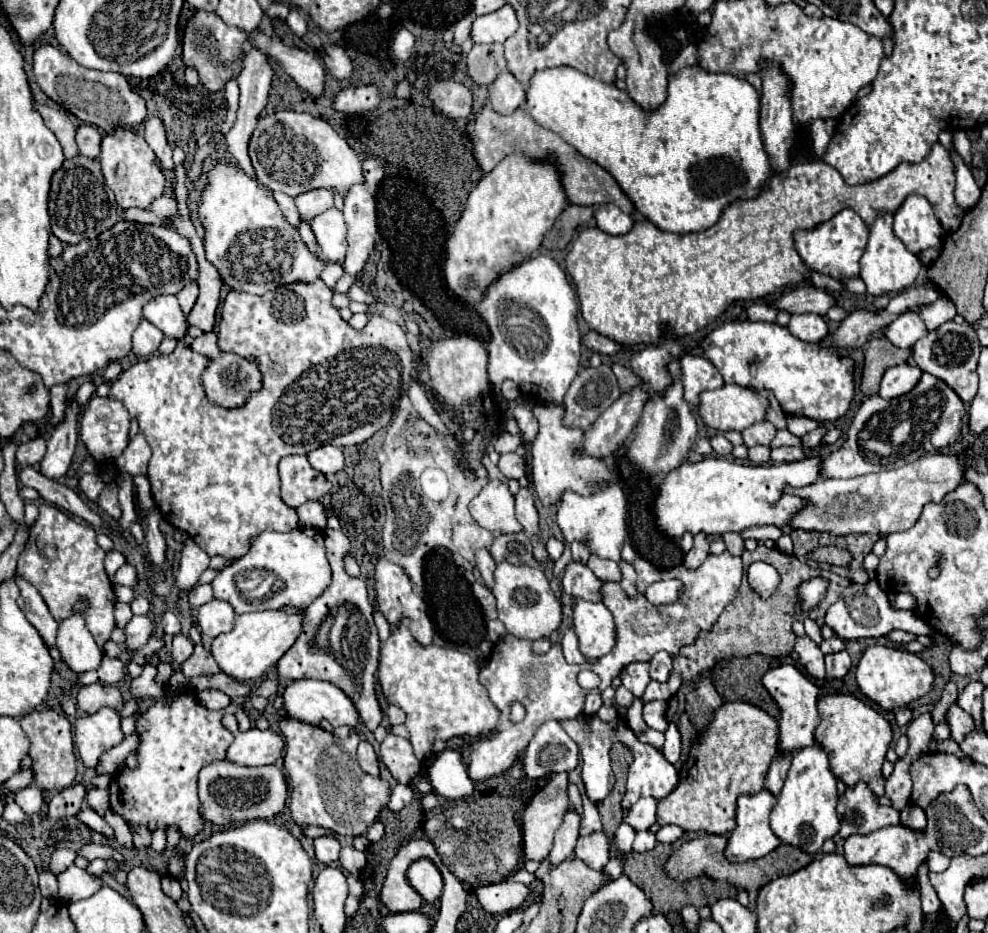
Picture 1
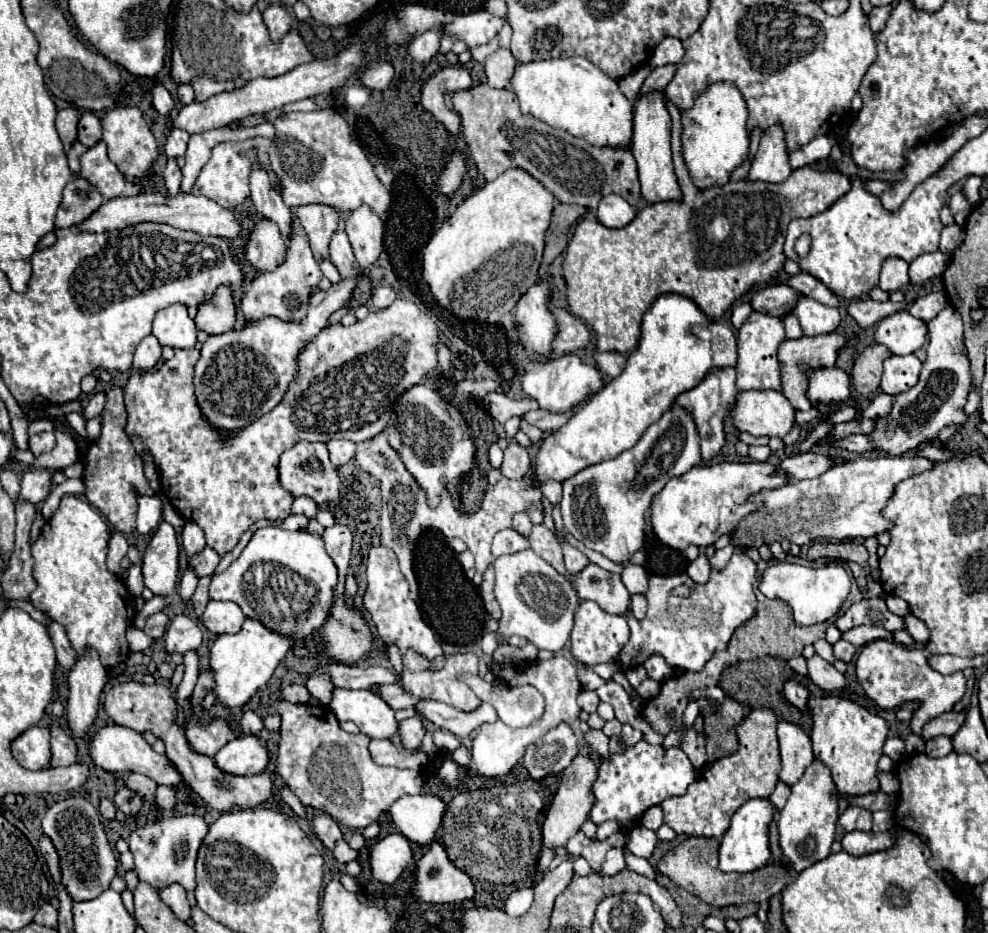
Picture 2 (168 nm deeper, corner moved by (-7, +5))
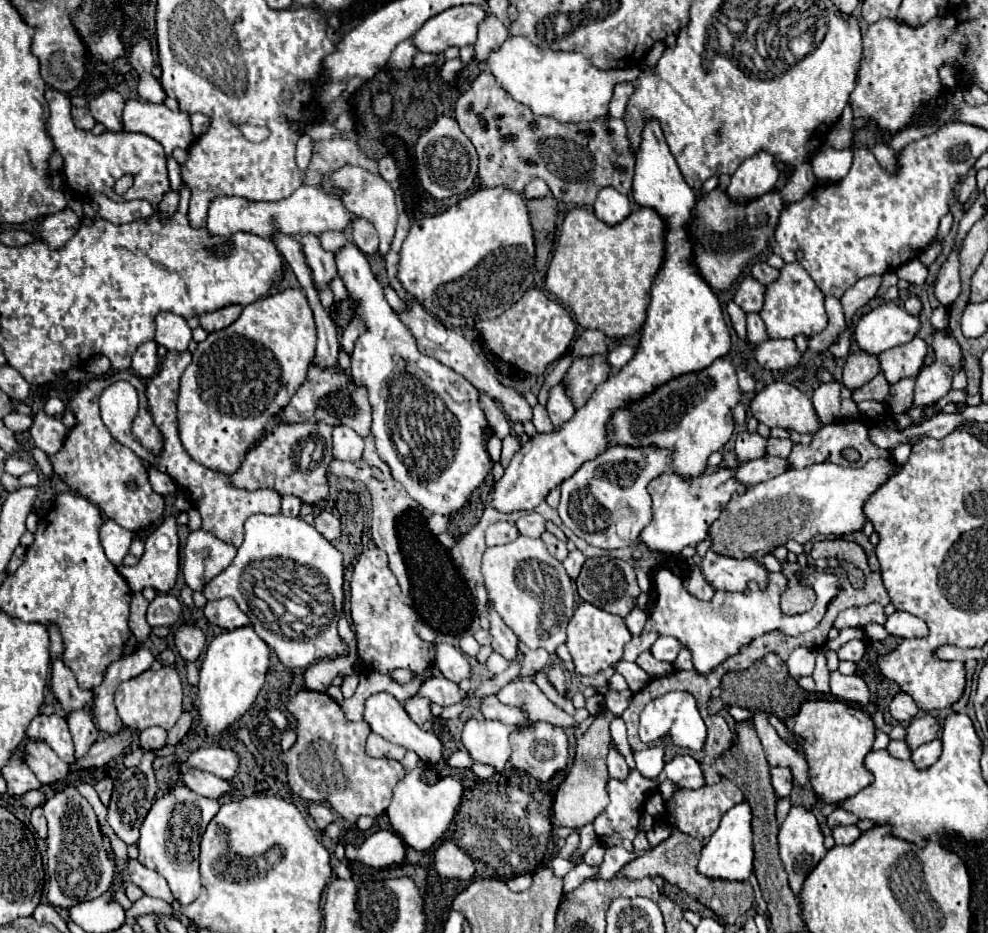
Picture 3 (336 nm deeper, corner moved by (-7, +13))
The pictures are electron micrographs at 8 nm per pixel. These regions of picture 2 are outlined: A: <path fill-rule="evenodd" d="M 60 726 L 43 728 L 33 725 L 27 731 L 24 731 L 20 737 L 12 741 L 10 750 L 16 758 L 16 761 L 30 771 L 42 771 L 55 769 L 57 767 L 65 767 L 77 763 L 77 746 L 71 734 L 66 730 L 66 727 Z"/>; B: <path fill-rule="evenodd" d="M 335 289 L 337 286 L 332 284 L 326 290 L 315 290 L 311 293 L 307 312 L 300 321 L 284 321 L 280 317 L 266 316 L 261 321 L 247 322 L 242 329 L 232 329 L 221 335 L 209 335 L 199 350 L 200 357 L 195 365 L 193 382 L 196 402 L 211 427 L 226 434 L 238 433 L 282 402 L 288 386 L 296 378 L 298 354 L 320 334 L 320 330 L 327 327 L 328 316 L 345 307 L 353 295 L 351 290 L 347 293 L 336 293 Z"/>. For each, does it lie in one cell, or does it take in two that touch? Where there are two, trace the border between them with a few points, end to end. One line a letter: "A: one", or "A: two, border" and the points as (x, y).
A: two, border (49, 728), (50, 748), (50, 768)
B: one

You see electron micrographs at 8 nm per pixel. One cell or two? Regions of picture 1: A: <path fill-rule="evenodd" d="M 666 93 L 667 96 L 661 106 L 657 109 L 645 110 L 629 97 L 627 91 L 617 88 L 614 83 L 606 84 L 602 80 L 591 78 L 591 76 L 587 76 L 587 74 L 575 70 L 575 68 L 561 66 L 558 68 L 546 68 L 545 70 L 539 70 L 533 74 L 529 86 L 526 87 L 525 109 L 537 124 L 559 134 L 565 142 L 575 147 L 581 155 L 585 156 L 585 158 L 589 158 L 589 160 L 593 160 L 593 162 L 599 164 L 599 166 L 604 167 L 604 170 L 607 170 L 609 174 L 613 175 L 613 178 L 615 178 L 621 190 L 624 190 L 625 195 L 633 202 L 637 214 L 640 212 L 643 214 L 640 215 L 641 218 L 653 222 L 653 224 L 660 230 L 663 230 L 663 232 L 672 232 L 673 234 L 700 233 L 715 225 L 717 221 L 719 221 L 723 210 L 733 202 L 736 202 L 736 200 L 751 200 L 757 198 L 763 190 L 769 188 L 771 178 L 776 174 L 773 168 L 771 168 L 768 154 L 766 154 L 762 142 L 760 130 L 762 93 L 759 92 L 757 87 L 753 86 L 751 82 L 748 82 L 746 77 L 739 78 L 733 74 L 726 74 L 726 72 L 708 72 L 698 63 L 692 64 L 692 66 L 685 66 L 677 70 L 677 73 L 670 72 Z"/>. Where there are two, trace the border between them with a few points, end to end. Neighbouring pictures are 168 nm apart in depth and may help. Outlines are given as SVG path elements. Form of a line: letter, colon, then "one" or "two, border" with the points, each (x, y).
A: one

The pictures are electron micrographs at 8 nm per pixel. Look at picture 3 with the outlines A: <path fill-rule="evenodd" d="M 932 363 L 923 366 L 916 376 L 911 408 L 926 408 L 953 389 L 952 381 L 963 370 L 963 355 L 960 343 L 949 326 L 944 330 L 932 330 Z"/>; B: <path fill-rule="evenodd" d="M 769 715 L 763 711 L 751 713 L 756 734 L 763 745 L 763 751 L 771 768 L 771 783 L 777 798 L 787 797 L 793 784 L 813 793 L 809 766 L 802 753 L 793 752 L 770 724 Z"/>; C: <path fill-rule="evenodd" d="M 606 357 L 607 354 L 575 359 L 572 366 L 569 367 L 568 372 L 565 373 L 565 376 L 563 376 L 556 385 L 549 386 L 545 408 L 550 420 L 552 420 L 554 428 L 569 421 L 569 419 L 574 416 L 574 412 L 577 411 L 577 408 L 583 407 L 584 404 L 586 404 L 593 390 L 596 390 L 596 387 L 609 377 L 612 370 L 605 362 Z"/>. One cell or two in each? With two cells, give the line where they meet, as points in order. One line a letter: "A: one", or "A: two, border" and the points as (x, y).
A: one
B: two, border (771, 768), (786, 766), (791, 771), (794, 782)
C: two, border (562, 379), (567, 388), (567, 394), (577, 407)

